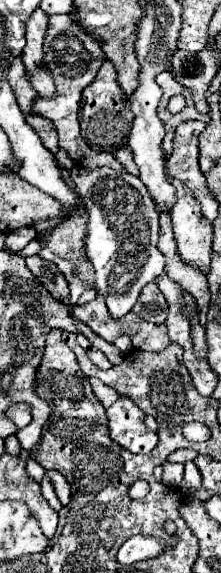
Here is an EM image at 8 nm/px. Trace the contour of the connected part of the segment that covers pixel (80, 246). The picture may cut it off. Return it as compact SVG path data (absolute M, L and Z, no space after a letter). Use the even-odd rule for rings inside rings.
M78 208L66 222L62 222L60 226L56 226L54 230L48 230L40 236L40 240L44 242L44 250L40 252L40 256L44 260L50 260L58 266L58 270L66 276L68 284L70 284L70 304L74 306L78 302L78 296L94 286L94 270L92 270L92 264L88 262L86 254L84 254L84 234L86 234L86 228L88 228L88 214L86 210Z

